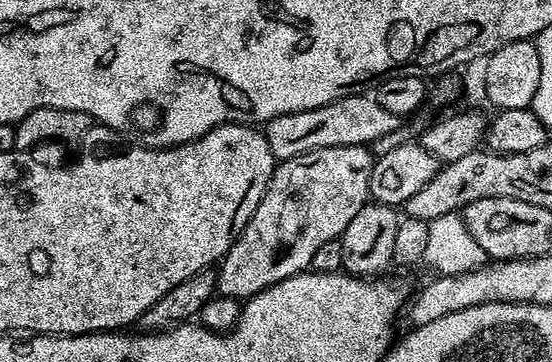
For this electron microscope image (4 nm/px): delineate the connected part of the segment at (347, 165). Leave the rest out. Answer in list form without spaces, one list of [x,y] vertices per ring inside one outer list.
[[[363,144],[346,146],[322,146],[306,154],[298,154],[289,160],[279,161],[272,169],[272,177],[258,202],[257,209],[246,222],[240,239],[230,246],[223,260],[219,261],[218,274],[228,274],[230,298],[243,302],[258,294],[262,289],[274,286],[299,272],[307,272],[313,267],[312,259],[319,254],[320,248],[328,243],[339,241],[340,236],[350,226],[354,214],[369,203],[368,186],[374,163],[371,147]]]

